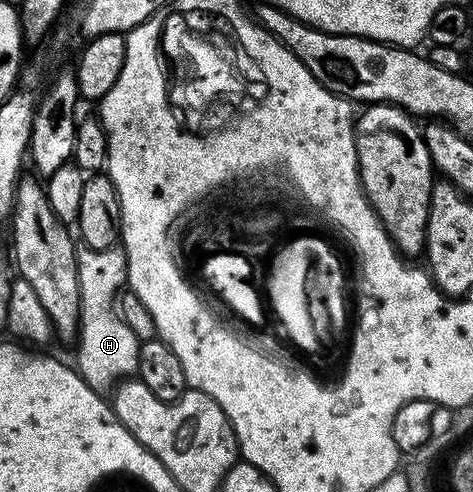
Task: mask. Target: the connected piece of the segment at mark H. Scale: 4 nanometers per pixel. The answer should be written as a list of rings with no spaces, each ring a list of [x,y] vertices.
[[[83,246],[76,251],[75,257],[81,286],[81,310],[77,337],[79,349],[75,352],[73,364],[79,377],[94,392],[107,394],[139,371],[141,336],[115,313],[115,295],[118,294],[119,287],[127,284],[127,255],[119,246],[105,250]]]

